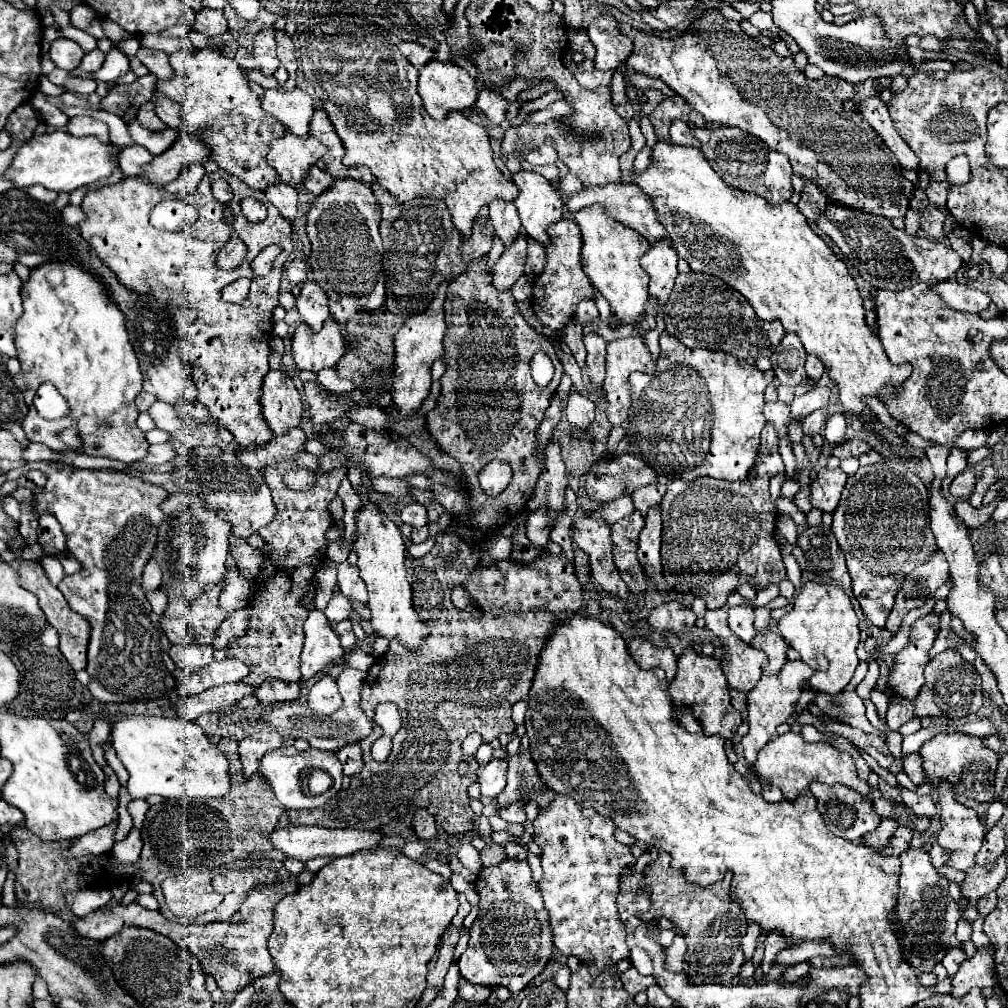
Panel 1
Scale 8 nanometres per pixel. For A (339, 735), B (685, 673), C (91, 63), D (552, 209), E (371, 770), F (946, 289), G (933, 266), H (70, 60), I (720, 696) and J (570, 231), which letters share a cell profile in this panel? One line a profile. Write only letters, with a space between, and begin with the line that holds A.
A
B I
C
D
E
F
G
H
J

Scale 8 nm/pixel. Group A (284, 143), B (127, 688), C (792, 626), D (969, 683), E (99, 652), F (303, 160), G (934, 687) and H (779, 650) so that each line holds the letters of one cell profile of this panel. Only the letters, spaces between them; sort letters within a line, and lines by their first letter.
A F
B E
C
D G
H

